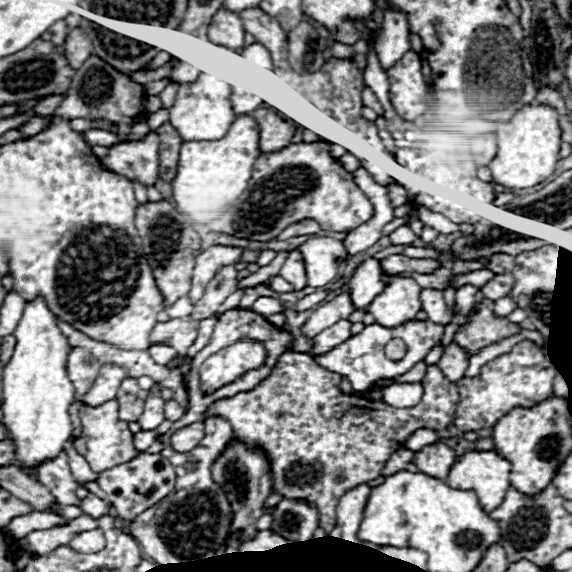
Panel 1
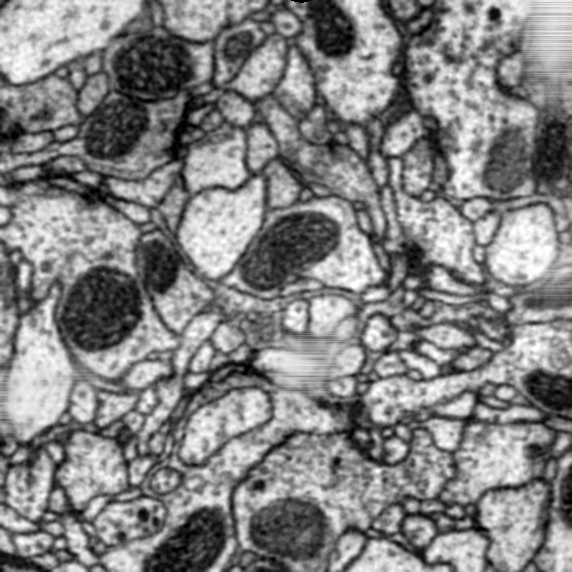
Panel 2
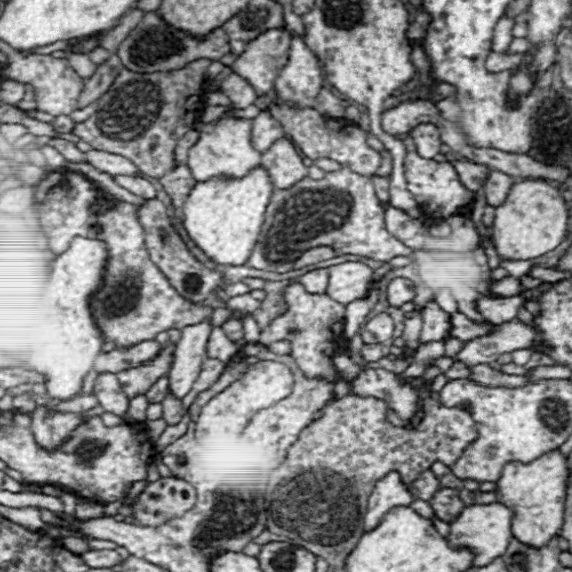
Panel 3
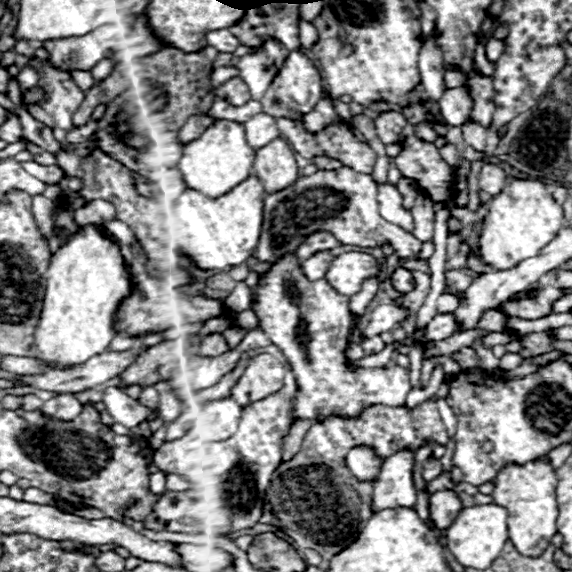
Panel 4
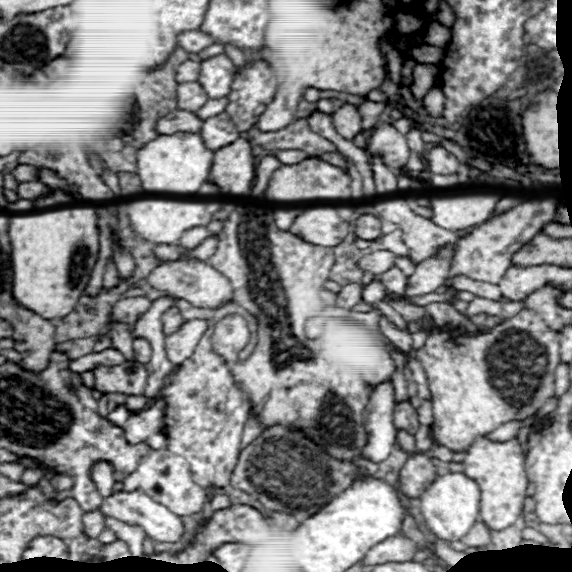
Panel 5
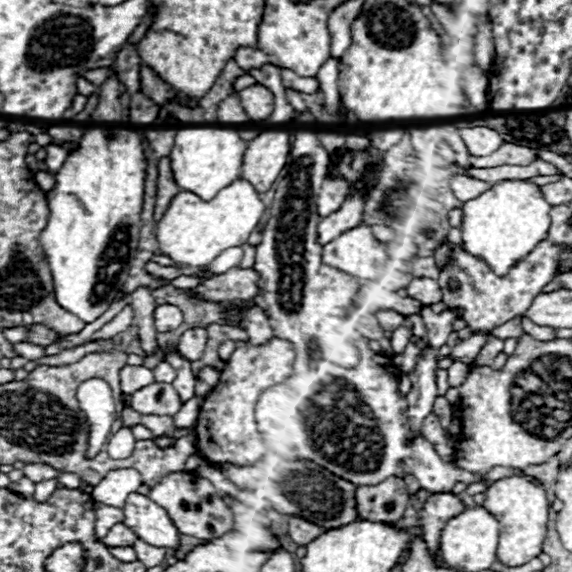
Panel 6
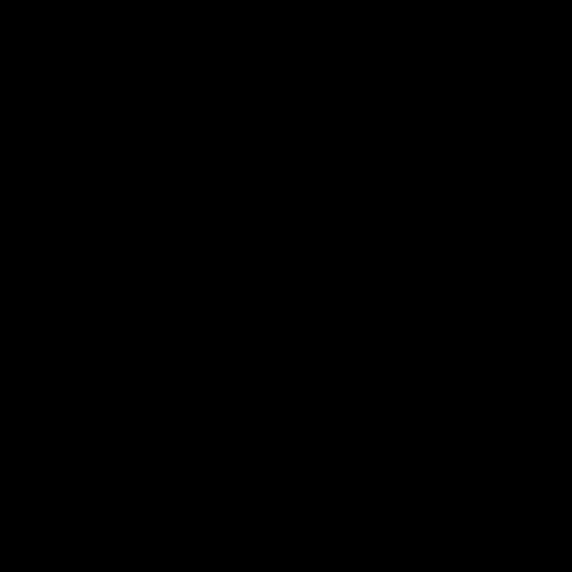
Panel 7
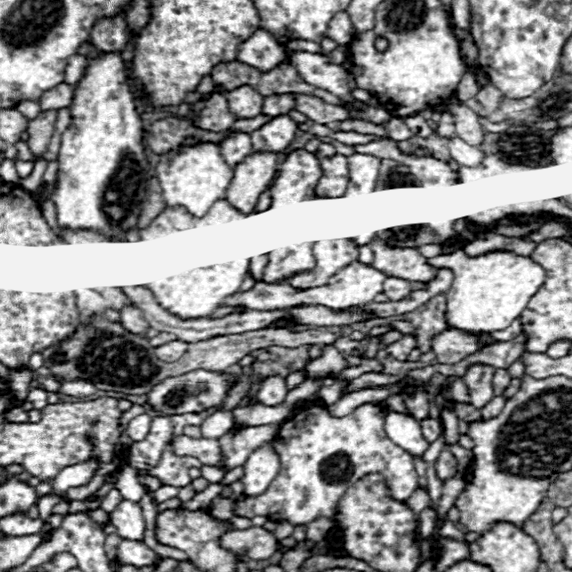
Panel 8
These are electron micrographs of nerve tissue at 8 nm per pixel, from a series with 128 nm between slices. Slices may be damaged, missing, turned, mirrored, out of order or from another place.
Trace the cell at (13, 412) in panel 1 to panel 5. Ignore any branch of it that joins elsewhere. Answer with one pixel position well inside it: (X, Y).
(55, 233)

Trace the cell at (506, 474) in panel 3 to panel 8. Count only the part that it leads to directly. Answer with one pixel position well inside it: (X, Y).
(514, 556)

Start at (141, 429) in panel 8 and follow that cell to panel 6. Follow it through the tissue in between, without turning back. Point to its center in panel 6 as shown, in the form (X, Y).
(131, 378)

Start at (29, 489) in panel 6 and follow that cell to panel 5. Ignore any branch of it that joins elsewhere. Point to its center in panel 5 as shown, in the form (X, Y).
(12, 470)

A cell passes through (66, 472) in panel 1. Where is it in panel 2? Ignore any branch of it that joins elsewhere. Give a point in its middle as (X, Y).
(29, 488)

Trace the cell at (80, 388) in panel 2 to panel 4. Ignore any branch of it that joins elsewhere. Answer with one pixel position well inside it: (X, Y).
(125, 411)

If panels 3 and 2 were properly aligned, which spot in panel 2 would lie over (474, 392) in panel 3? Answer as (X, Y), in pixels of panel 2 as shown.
(453, 426)

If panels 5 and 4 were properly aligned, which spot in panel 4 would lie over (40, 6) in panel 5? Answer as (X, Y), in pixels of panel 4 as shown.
(86, 17)

